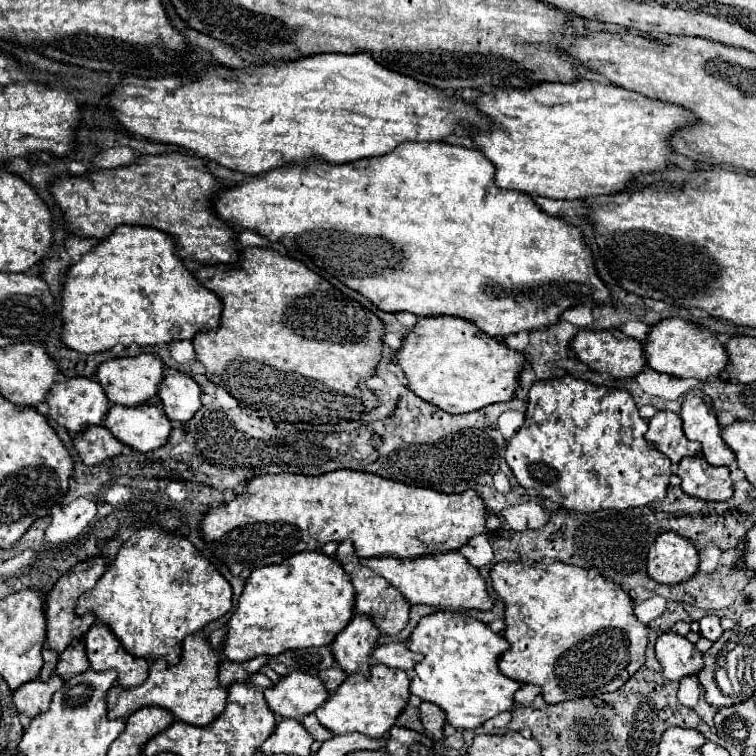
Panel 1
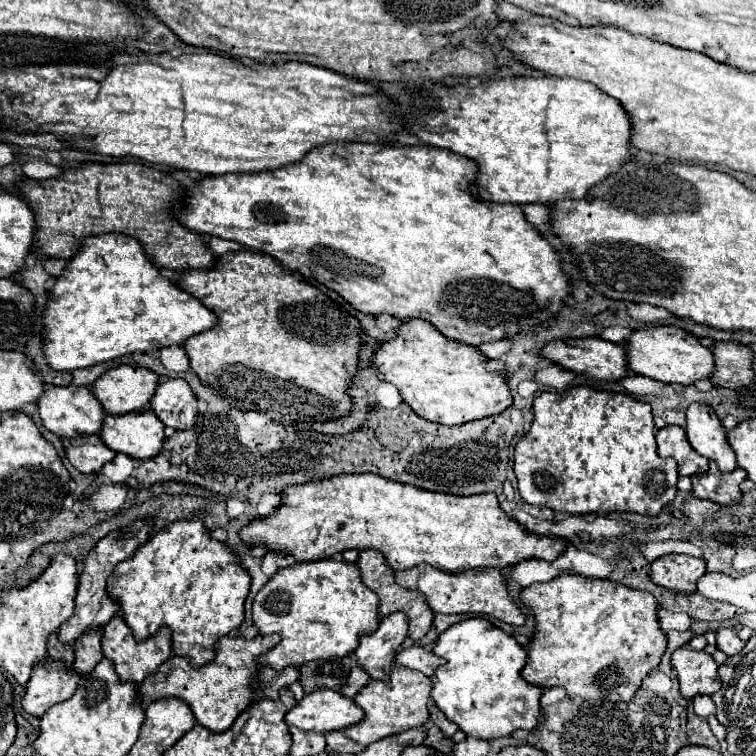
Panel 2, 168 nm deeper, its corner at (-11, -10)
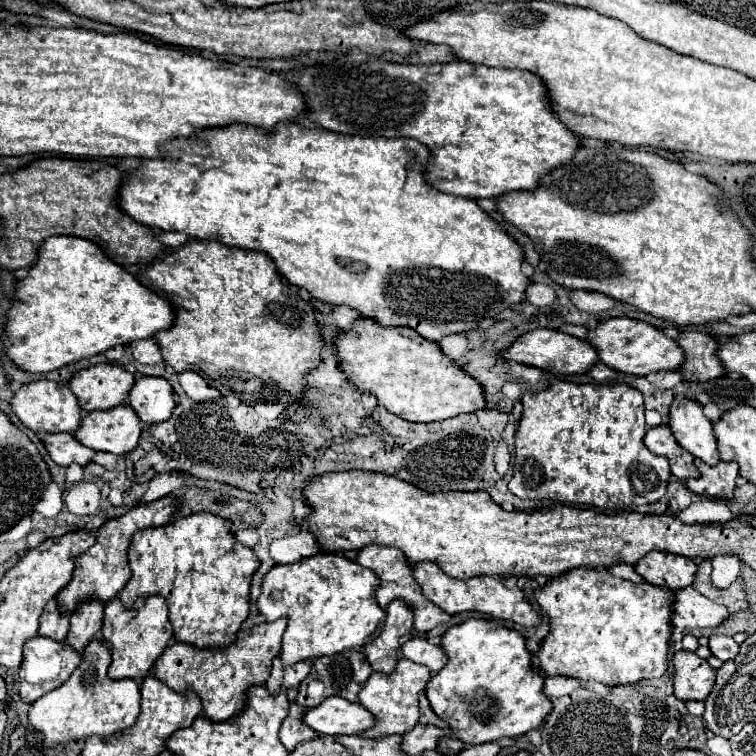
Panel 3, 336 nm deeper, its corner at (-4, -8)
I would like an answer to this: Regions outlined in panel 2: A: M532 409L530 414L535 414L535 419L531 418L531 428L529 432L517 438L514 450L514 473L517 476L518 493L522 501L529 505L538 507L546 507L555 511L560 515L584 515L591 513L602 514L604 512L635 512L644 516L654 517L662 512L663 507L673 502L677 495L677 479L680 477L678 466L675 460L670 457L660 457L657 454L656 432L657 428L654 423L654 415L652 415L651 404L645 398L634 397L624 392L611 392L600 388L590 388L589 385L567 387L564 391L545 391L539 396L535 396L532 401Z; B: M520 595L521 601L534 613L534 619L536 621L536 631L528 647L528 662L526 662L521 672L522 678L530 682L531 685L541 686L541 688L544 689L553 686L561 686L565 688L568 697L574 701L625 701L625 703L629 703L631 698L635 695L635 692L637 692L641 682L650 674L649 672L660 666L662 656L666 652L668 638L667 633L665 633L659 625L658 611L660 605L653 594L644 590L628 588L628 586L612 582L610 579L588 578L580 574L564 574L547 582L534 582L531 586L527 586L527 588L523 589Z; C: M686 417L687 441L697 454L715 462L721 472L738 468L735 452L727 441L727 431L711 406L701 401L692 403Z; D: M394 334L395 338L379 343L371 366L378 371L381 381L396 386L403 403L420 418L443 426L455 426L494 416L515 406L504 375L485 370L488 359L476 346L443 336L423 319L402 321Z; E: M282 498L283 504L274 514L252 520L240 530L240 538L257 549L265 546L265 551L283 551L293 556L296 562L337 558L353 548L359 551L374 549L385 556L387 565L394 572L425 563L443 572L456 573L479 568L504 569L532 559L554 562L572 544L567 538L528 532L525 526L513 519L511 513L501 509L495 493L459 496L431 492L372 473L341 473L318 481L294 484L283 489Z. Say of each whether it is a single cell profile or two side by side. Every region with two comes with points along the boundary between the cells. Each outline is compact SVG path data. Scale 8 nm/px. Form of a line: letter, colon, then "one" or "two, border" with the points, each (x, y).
A: one
B: one
C: one
D: one
E: one

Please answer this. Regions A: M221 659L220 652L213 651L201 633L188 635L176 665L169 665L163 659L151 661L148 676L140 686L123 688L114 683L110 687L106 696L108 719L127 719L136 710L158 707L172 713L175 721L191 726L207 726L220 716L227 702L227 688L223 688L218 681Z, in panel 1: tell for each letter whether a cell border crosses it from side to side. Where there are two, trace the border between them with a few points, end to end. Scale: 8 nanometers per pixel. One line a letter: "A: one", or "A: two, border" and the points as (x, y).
A: one

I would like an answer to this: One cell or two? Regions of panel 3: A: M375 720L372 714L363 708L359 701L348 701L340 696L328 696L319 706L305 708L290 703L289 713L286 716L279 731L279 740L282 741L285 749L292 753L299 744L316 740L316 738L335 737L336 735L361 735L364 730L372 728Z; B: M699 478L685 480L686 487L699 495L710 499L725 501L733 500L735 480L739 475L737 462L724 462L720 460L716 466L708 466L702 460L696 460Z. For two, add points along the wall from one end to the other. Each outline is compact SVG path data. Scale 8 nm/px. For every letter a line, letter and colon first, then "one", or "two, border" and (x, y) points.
A: two, border (306, 708), (300, 720), (322, 735)
B: one

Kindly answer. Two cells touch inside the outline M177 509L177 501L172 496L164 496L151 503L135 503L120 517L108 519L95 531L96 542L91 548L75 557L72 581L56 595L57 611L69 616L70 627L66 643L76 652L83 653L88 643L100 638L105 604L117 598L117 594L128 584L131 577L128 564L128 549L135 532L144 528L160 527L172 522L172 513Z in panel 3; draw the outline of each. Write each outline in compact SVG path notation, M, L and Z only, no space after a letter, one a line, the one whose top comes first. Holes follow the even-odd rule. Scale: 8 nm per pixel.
M167 495L148 504L137 502L132 508L128 508L124 515L108 519L100 529L95 531L96 542L93 546L75 557L72 581L55 598L57 611L62 616L71 616L87 601L95 600L100 601L101 604L107 604L108 601L112 601L112 598L117 598L117 594L130 581L128 549L135 532L172 522L171 517L175 509L177 509L177 501L174 497Z
M87 601L69 616L70 627L66 643L76 652L83 653L88 643L100 638L105 604L100 601Z

